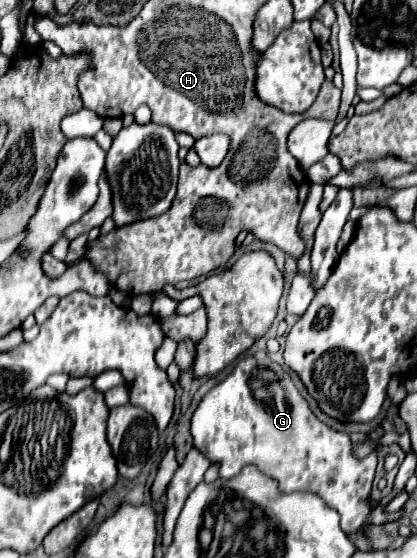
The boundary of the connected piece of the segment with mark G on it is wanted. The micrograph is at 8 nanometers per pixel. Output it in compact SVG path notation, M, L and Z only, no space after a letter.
M248 356L238 360L234 370L216 384L198 404L192 416L192 436L194 446L200 448L212 462L220 462L220 476L232 478L236 476L246 464L256 464L260 472L278 480L282 492L314 492L318 494L330 508L340 514L340 526L346 534L358 532L362 526L372 524L372 508L368 504L374 468L376 468L376 454L370 454L362 460L362 464L352 456L350 436L346 432L336 432L322 420L314 416L308 402L300 396L298 388L294 386L292 378L272 362L270 358L260 360L260 378L258 378L258 360Z

